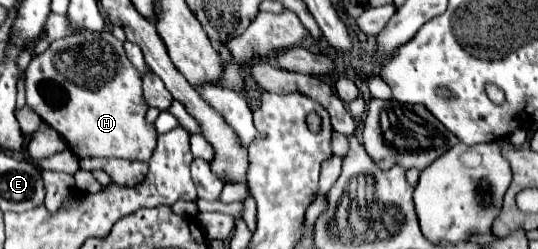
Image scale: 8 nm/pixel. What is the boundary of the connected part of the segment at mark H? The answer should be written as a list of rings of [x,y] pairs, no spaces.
[[[110,30],[72,34],[54,40],[44,54],[32,56],[26,68],[26,104],[64,138],[80,160],[124,158],[148,162],[156,148],[156,128],[146,122],[148,104],[142,96],[142,76],[128,60],[122,42],[116,40]]]

